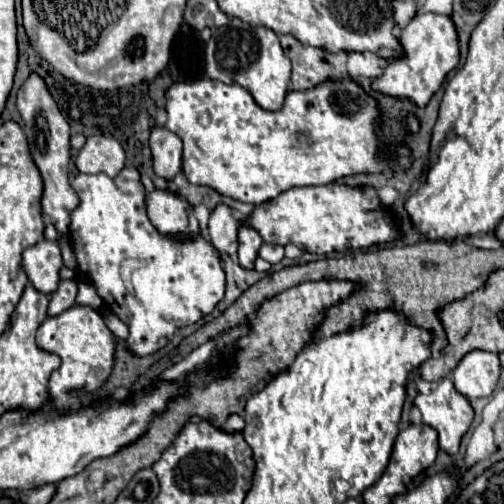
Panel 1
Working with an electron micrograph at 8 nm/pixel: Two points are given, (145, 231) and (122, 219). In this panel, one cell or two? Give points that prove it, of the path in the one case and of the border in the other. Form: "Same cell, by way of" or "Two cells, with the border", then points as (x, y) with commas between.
Same cell, by way of (134, 244), (122, 239)

